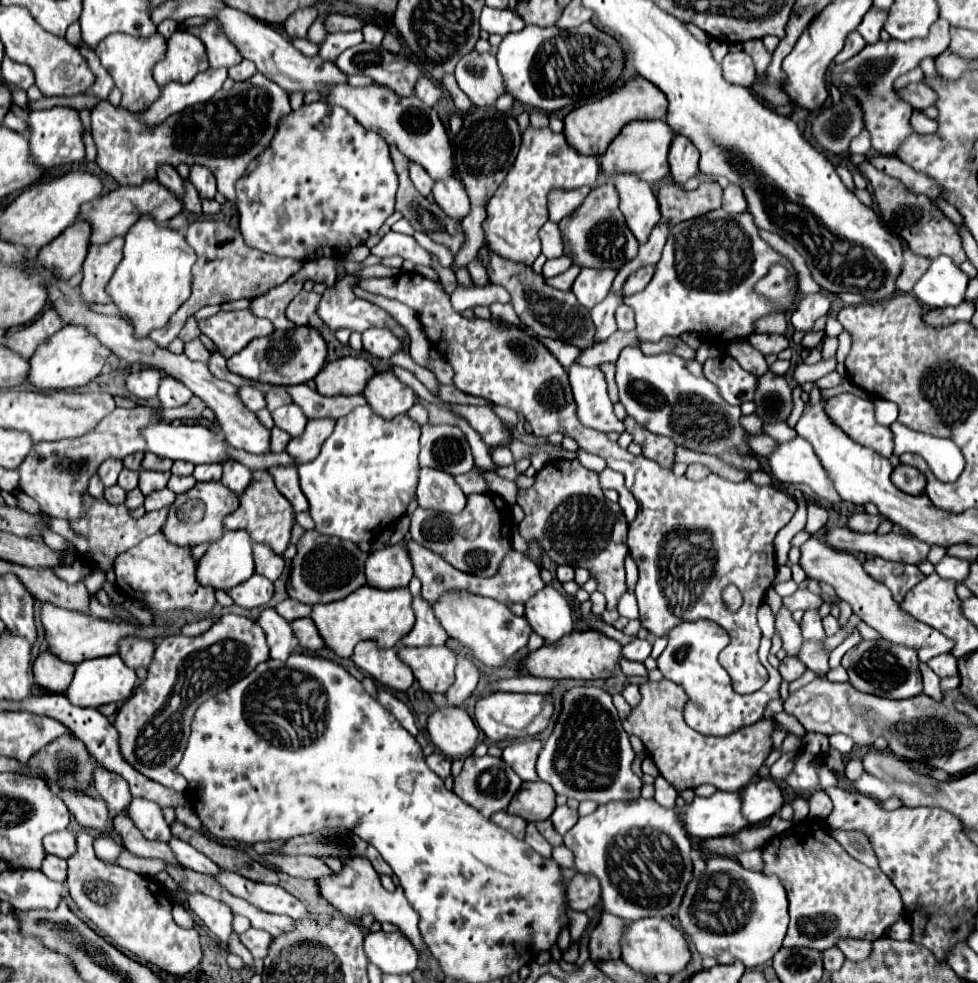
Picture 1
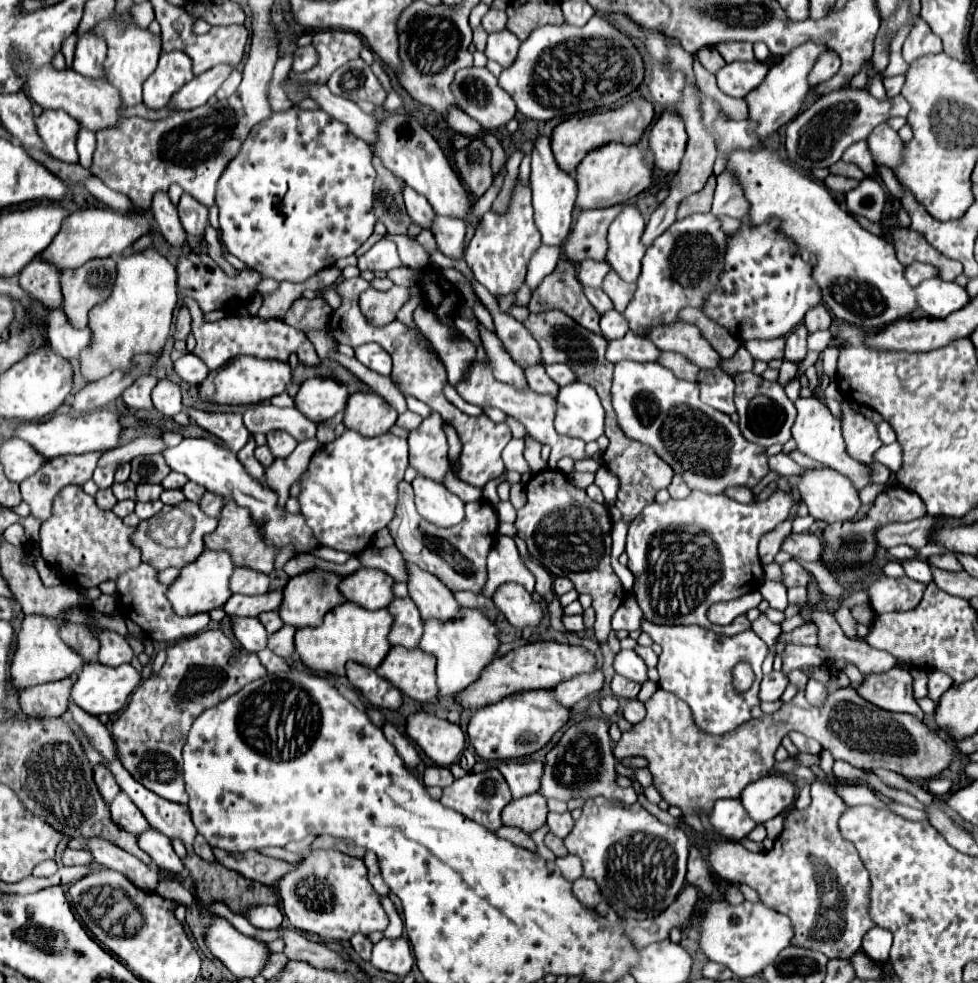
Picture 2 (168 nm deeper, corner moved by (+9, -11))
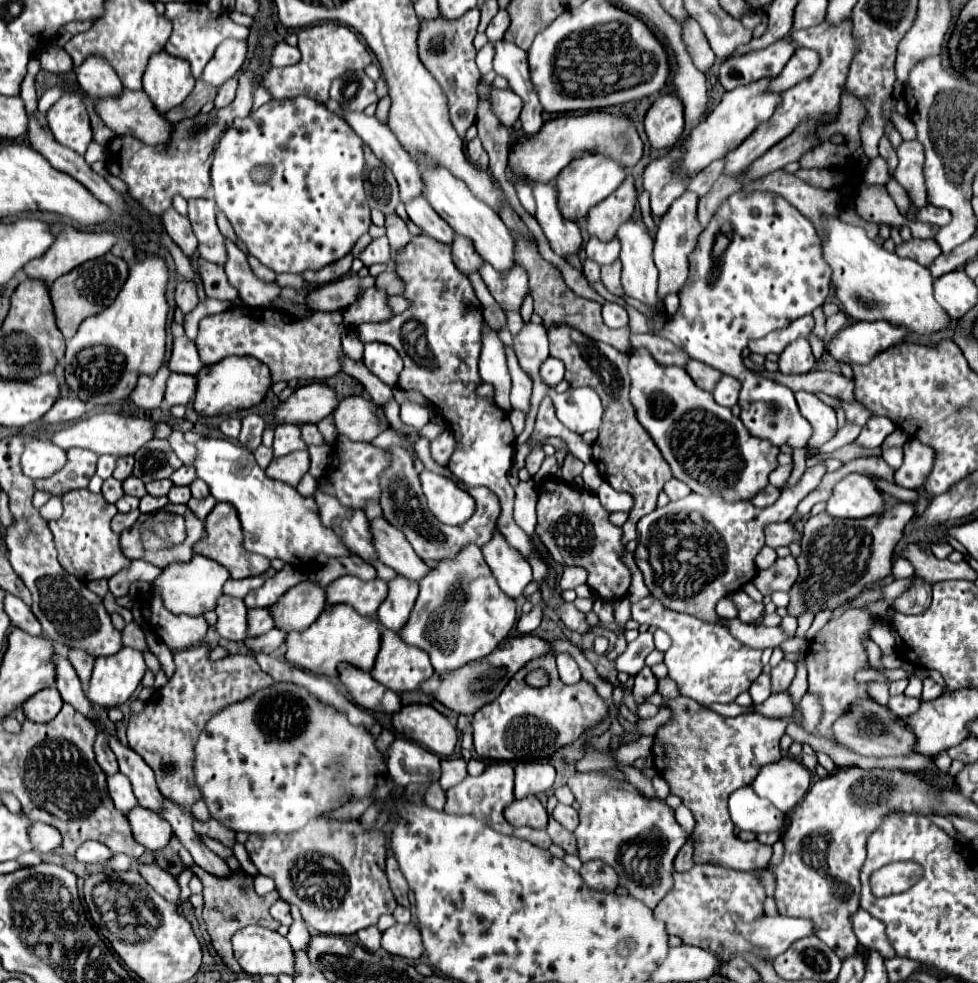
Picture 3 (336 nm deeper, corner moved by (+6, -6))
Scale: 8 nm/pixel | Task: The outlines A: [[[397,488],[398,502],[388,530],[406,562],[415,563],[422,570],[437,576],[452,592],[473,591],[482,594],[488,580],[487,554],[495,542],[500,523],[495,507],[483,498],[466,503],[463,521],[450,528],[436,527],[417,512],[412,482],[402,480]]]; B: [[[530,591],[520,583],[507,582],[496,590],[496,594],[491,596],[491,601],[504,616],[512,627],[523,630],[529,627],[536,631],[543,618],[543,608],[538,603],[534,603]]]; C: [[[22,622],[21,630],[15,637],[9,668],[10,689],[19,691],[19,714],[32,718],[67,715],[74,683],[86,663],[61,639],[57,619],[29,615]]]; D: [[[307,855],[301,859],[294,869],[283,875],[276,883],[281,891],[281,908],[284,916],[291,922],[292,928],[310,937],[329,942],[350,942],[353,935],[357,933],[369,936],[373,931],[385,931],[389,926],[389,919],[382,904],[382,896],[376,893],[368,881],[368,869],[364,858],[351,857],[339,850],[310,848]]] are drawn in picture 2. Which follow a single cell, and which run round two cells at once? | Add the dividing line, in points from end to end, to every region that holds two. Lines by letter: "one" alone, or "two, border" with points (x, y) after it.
A: one
B: one
C: two, border (77, 674), (74, 673), (58, 680), (35, 684), (19, 692)
D: one

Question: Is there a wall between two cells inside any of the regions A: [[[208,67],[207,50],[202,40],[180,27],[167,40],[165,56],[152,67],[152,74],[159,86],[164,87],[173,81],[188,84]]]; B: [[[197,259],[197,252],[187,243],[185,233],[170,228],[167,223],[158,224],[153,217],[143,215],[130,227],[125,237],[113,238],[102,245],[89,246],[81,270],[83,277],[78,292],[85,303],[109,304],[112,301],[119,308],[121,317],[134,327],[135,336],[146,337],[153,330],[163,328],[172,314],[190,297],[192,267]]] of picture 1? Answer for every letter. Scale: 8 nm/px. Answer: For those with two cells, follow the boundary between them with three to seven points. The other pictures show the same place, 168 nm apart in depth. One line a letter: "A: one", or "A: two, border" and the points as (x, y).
A: one
B: two, border (125, 237), (121, 260), (105, 288), (111, 300)

